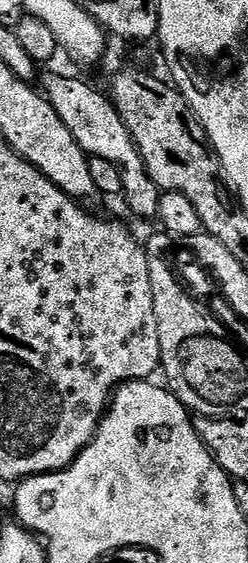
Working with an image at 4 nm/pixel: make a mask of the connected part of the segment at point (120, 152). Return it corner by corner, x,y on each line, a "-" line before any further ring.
56,72
44,76
45,74
41,77
43,93
59,114
60,120
73,132
73,137
82,151
87,157
100,157
116,166
120,171
123,202
126,202
134,215
155,219
158,212
157,202
162,191
152,182
131,132
109,97
103,91
100,93
88,83
72,76
62,76

